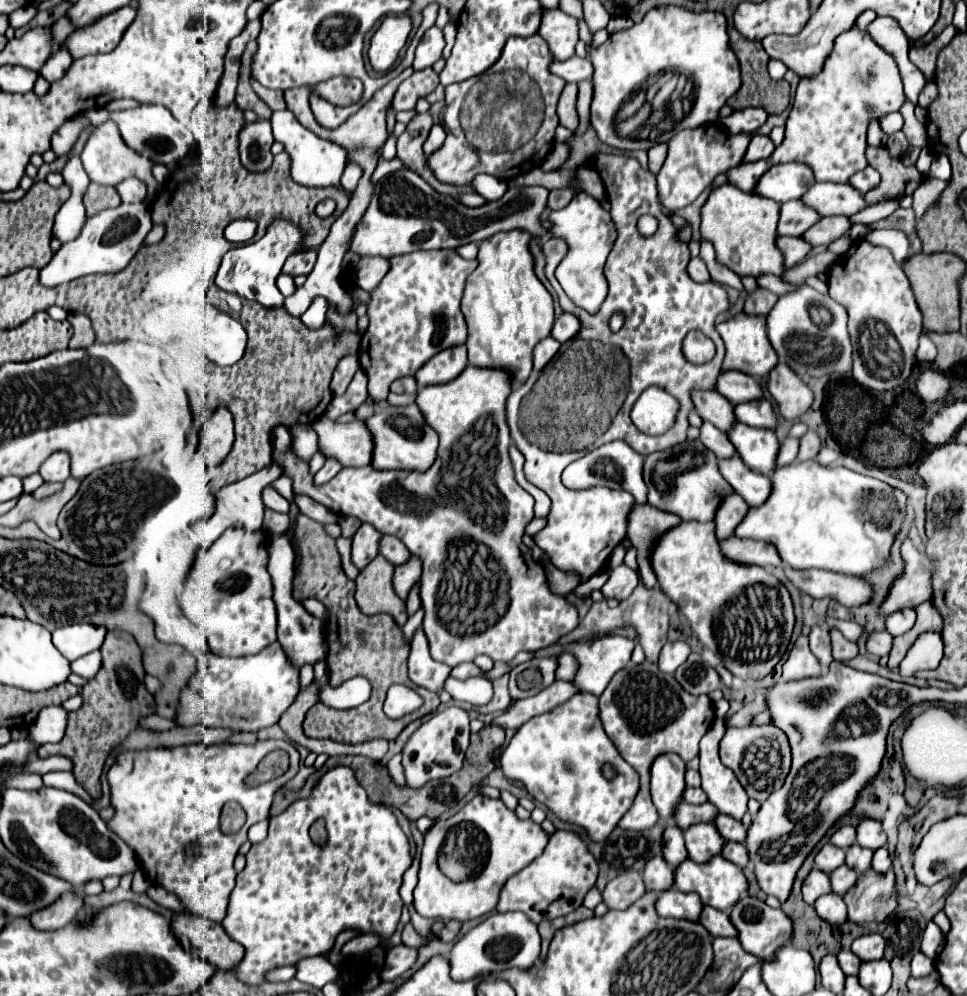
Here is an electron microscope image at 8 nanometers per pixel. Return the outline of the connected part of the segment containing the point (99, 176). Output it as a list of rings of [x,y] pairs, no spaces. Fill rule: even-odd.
[[[106,120],[106,122],[98,124],[92,130],[92,134],[90,134],[90,138],[88,138],[88,142],[86,142],[80,158],[82,158],[82,164],[84,164],[84,168],[86,168],[86,172],[88,172],[88,176],[90,176],[92,182],[106,184],[106,186],[116,186],[122,180],[126,180],[130,176],[136,176],[136,178],[144,180],[146,184],[154,184],[152,174],[150,174],[152,162],[144,160],[142,156],[136,156],[136,152],[128,150],[128,146],[124,144],[124,140],[122,140],[122,136],[120,136],[118,126],[116,126],[114,120]]]

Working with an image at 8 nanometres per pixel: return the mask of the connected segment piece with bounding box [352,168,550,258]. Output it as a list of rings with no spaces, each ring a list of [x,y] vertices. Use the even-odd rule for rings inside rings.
[[[410,168],[388,174],[376,184],[376,196],[356,228],[352,250],[360,256],[398,256],[414,250],[434,248],[460,248],[470,242],[484,242],[502,230],[524,228],[530,234],[548,240],[550,234],[542,226],[540,216],[546,210],[548,190],[542,186],[510,186],[502,198],[486,202],[480,208],[468,208],[456,202],[452,196],[436,192]]]

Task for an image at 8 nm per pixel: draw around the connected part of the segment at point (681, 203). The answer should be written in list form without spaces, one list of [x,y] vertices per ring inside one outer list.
[[[716,122],[698,126],[694,130],[680,130],[668,142],[668,158],[656,176],[658,198],[662,208],[666,212],[674,212],[692,204],[712,184],[712,180],[718,174],[738,166],[744,160],[748,144],[750,144],[748,134],[730,134],[722,124]]]

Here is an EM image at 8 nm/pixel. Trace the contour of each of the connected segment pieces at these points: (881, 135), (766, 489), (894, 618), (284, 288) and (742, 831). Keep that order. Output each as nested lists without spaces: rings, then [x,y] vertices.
[[[872,120],[867,132],[867,143],[871,146],[885,146],[888,136],[882,131],[879,121]]]
[[[734,456],[732,460],[720,460],[720,472],[736,490],[736,494],[748,502],[748,506],[762,506],[772,494],[770,478],[748,470],[740,456]]]
[[[900,610],[900,612],[894,612],[886,618],[886,630],[892,634],[892,636],[898,636],[898,634],[904,634],[908,632],[916,622],[916,612],[914,610]]]
[[[280,274],[278,280],[276,280],[276,286],[278,286],[278,290],[282,292],[284,298],[288,298],[288,296],[292,296],[292,294],[296,292],[296,286],[294,286],[292,276],[284,276],[284,274]]]
[[[718,814],[716,816],[716,828],[718,828],[720,836],[728,842],[742,842],[742,844],[746,842],[746,832],[748,830],[744,828],[744,824],[740,820],[734,820],[726,814]]]

